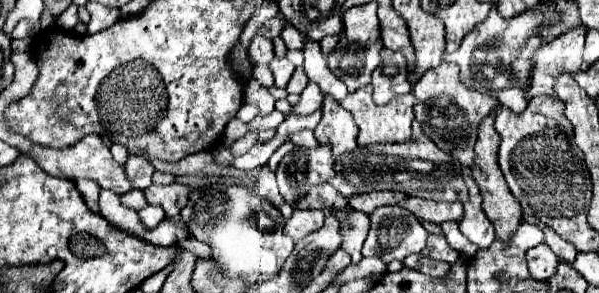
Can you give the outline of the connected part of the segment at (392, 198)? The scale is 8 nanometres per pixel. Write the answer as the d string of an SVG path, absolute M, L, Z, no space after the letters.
M373 191L373 193L361 193L361 195L353 195L349 197L349 207L363 211L363 213L371 213L373 209L381 207L381 205L397 205L405 195L403 193L395 193L395 191Z

